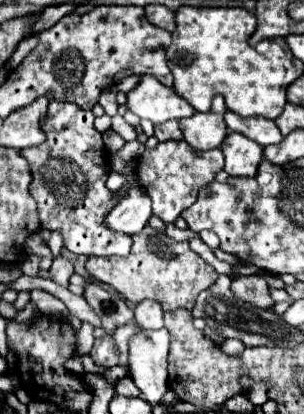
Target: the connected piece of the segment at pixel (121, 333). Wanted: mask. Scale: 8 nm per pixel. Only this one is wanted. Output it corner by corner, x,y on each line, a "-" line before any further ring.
130,322
126,326
120,326
114,332
114,340
118,342
118,352
120,352
120,360
118,360
120,366
128,366
128,342
136,332
140,332
140,326
136,326
134,322

